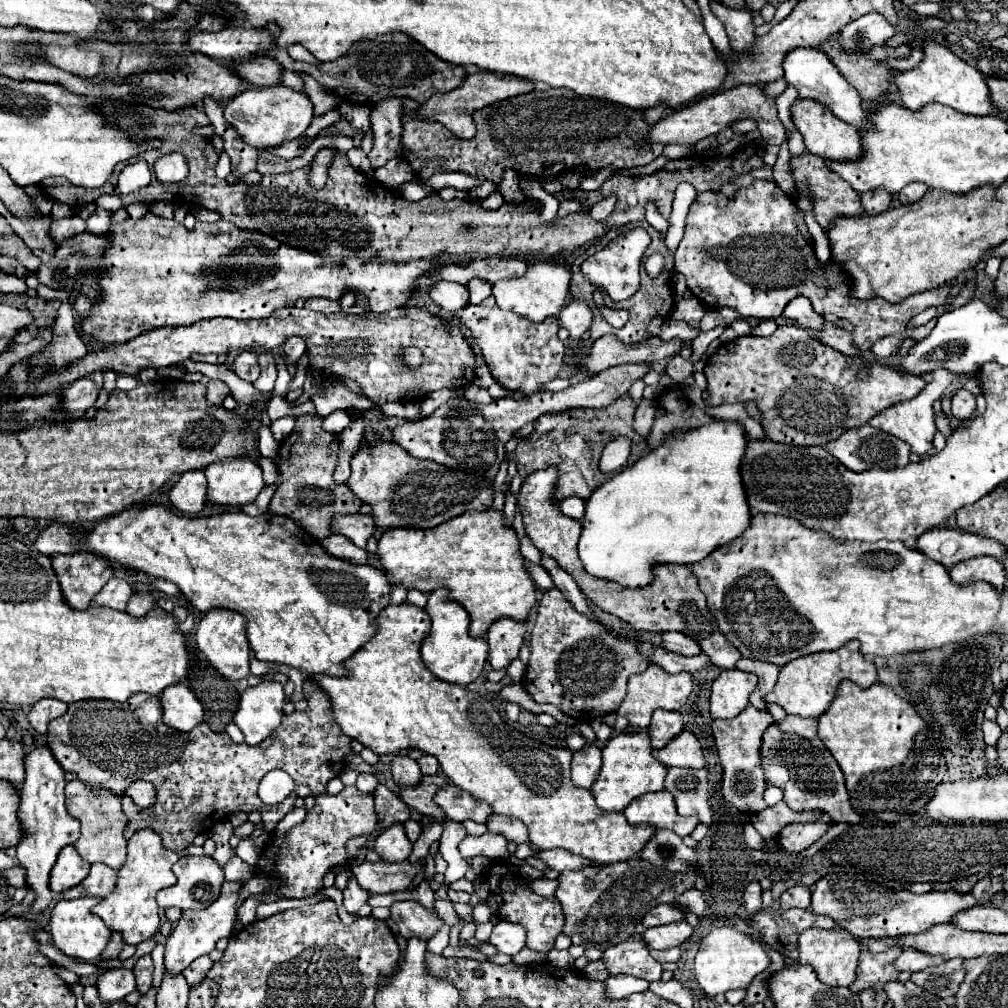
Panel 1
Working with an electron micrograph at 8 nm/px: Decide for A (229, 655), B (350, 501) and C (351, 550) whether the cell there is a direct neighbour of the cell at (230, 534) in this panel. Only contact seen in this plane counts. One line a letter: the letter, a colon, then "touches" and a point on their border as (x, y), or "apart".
A: touches (238, 613)
B: touches (296, 522)
C: touches (339, 557)

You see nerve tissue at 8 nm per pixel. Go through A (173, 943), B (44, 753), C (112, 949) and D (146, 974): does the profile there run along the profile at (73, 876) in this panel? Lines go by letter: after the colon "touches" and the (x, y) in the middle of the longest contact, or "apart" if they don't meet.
A: apart
B: touches (53, 865)
C: apart
D: apart

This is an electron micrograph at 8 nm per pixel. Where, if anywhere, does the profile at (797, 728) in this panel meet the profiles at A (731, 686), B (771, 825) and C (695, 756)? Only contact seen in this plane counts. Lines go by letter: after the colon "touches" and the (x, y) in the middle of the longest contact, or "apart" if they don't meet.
A: apart
B: touches (803, 809)
C: apart

